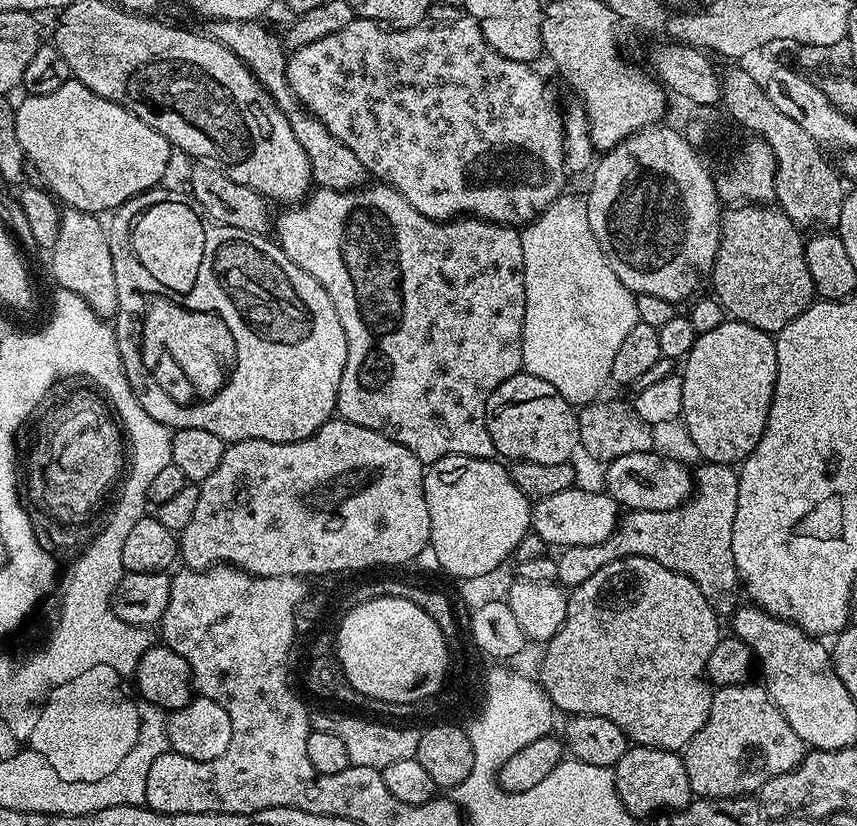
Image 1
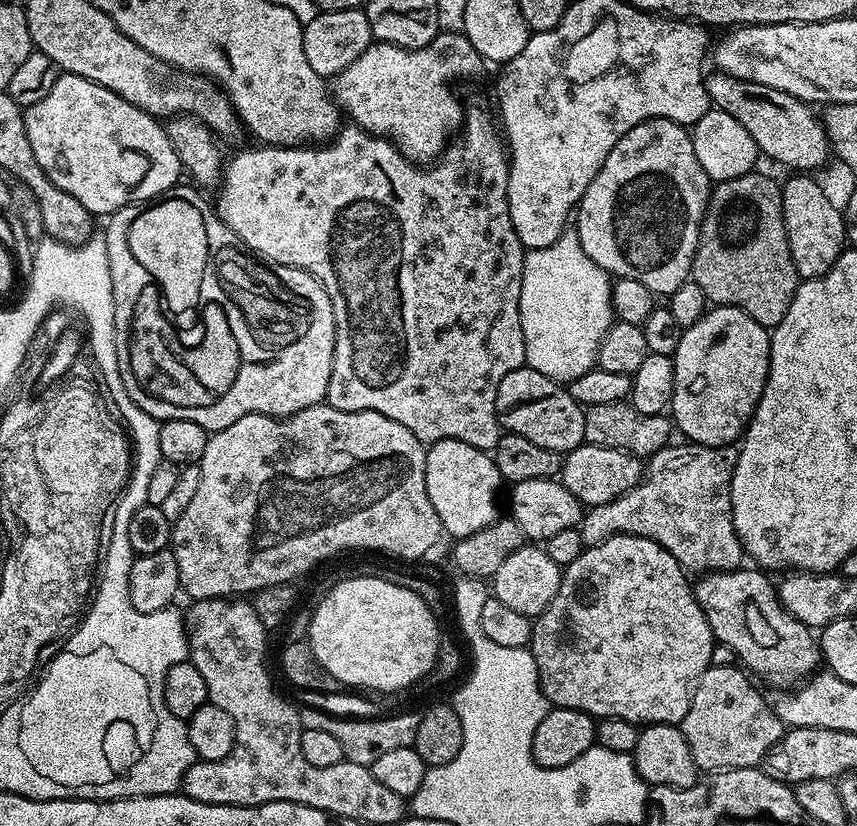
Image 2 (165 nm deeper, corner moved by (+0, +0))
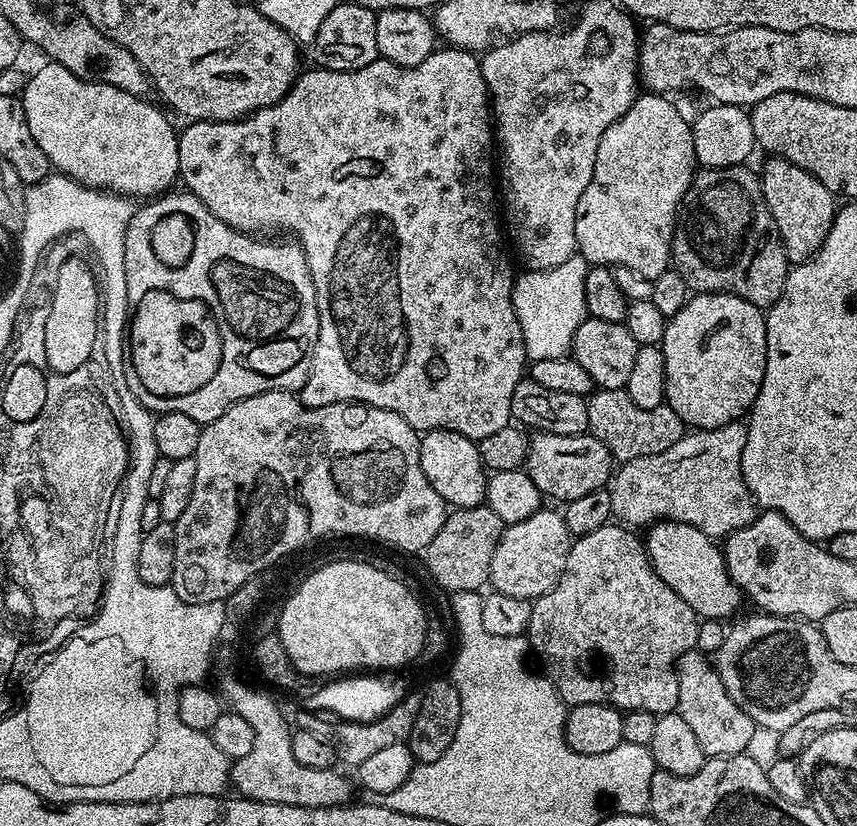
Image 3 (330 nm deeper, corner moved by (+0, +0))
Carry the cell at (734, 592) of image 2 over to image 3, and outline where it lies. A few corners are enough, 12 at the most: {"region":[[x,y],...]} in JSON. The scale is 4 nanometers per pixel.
{"region":[[657,520],[643,537],[652,568],[696,612],[723,621],[742,593],[721,545]]}

